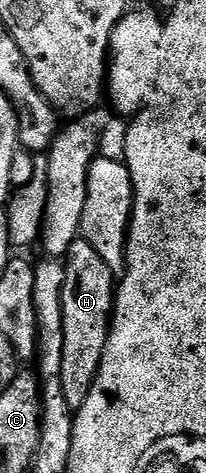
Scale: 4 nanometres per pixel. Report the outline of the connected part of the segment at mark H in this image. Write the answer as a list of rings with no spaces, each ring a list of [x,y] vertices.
[[[78,238],[63,259],[65,284],[63,285],[63,365],[61,366],[61,398],[66,408],[75,413],[87,401],[91,385],[97,376],[99,361],[107,345],[109,324],[113,321],[115,276],[111,269],[91,249],[86,239]]]

